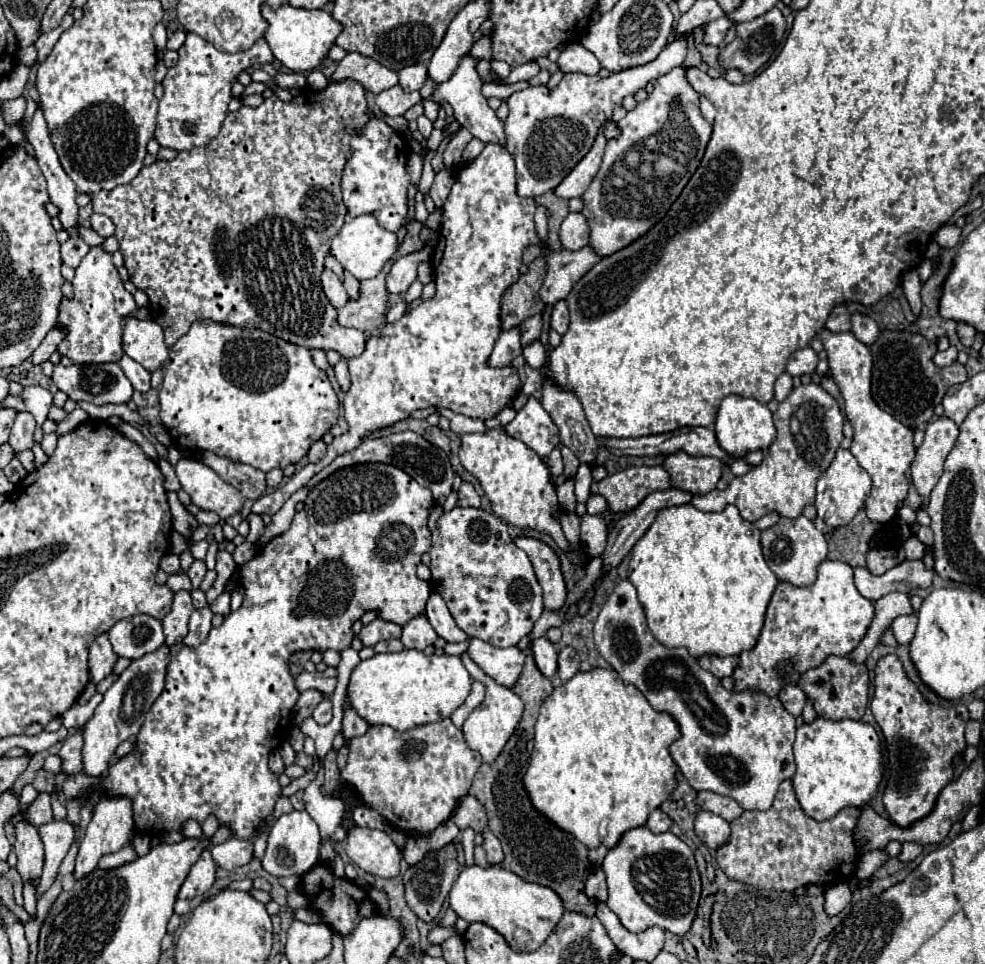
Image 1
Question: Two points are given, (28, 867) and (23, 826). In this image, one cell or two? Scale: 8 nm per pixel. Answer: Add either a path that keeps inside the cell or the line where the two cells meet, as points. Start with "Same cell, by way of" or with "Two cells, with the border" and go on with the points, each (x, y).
Same cell, by way of (27, 845)

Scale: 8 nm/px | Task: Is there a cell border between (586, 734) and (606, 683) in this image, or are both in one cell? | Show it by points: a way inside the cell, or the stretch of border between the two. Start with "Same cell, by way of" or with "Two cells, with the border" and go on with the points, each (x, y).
Same cell, by way of (594, 701)

